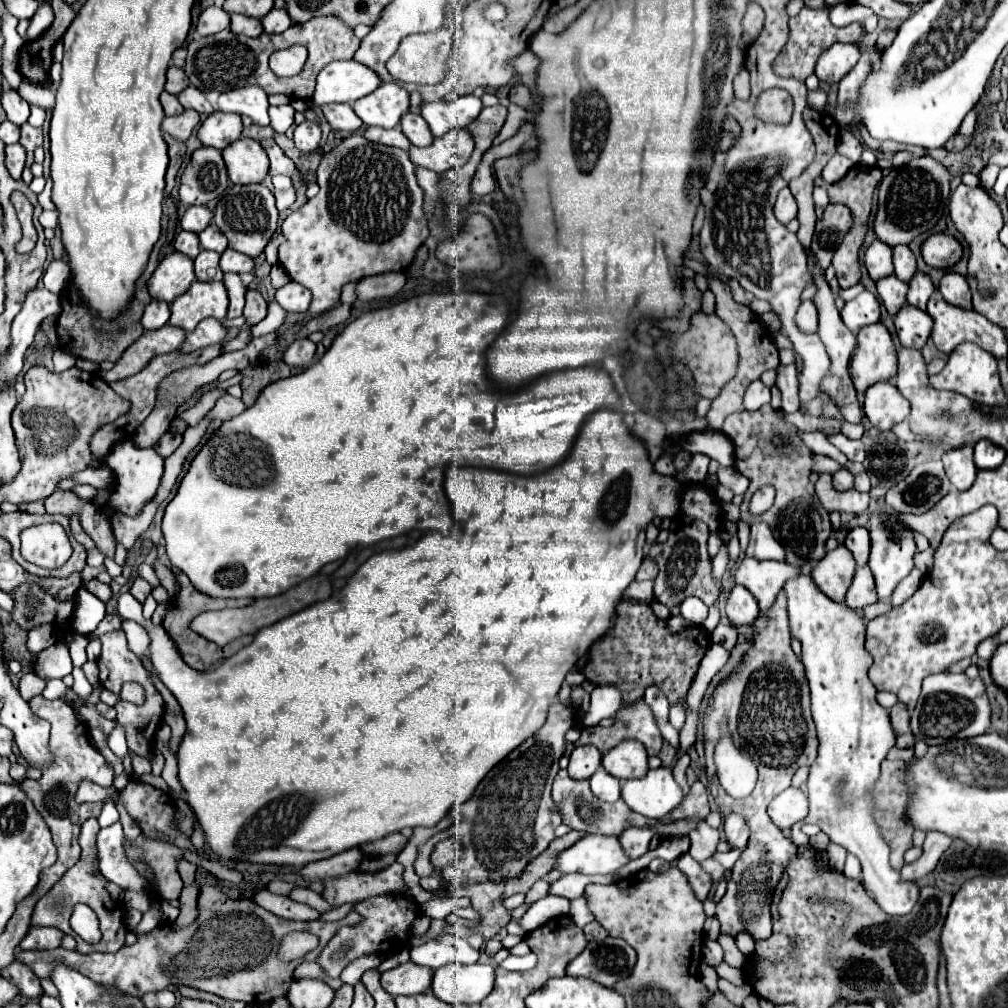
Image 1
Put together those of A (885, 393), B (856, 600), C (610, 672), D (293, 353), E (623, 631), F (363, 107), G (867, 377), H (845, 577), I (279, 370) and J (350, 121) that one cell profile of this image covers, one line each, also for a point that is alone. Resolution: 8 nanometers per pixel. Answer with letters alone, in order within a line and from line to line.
A
B
C E
D
F
G
H
I
J

